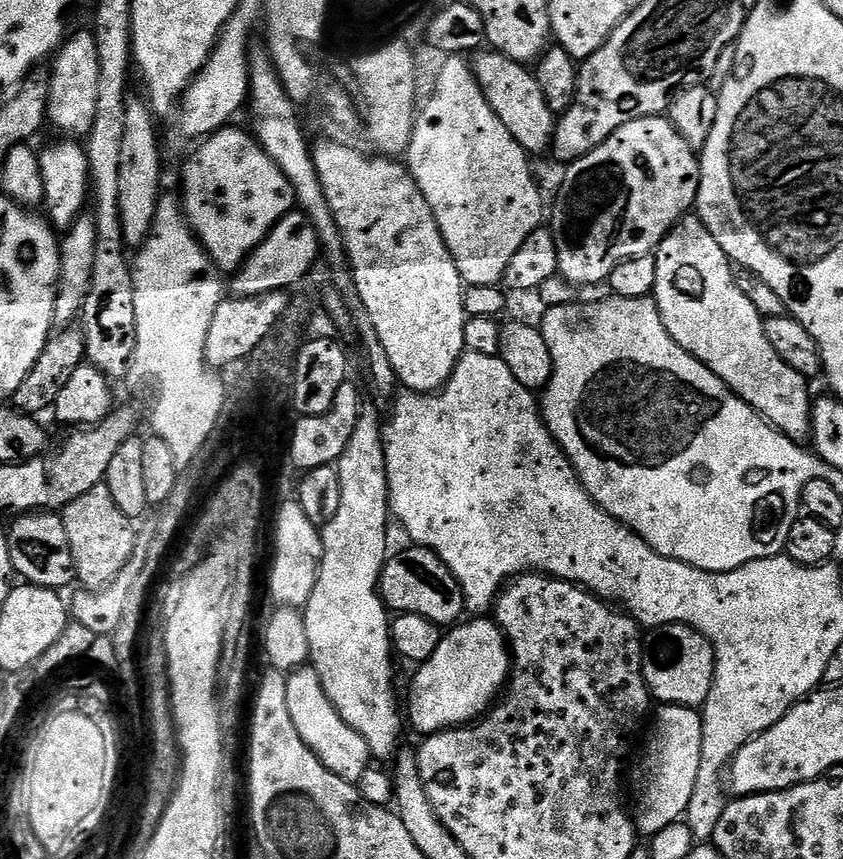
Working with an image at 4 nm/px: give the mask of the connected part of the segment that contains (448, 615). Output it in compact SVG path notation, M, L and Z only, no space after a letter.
M416 550L409 560L389 559L380 576L380 599L389 613L414 616L437 626L452 624L466 612L460 583L431 550Z

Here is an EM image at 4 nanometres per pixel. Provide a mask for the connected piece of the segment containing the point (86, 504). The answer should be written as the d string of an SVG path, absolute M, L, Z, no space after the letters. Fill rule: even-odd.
M107 483L94 486L85 496L73 500L65 512L68 513L63 513L62 519L72 551L75 579L81 580L92 592L110 587L119 578L120 571L131 565L138 547L135 530L128 528L129 517L118 510Z

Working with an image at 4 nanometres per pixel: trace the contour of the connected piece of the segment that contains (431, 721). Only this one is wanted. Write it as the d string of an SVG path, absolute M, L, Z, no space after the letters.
M499 639L468 640L465 644L441 643L427 663L421 665L416 681L412 684L412 693L406 704L406 720L412 723L416 732L421 732L424 738L432 738L437 734L453 728L471 725L479 721L497 703L498 697L505 691L510 679L510 652Z

